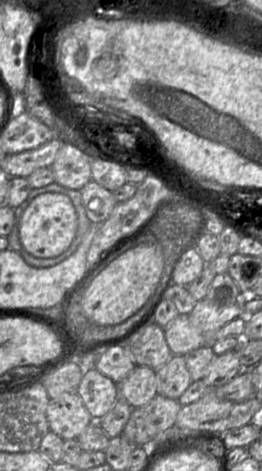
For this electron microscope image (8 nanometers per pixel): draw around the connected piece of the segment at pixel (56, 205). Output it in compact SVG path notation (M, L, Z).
M45 192L33 198L23 211L18 227L19 241L24 251L37 258L53 258L65 252L77 231L75 208L64 194Z

